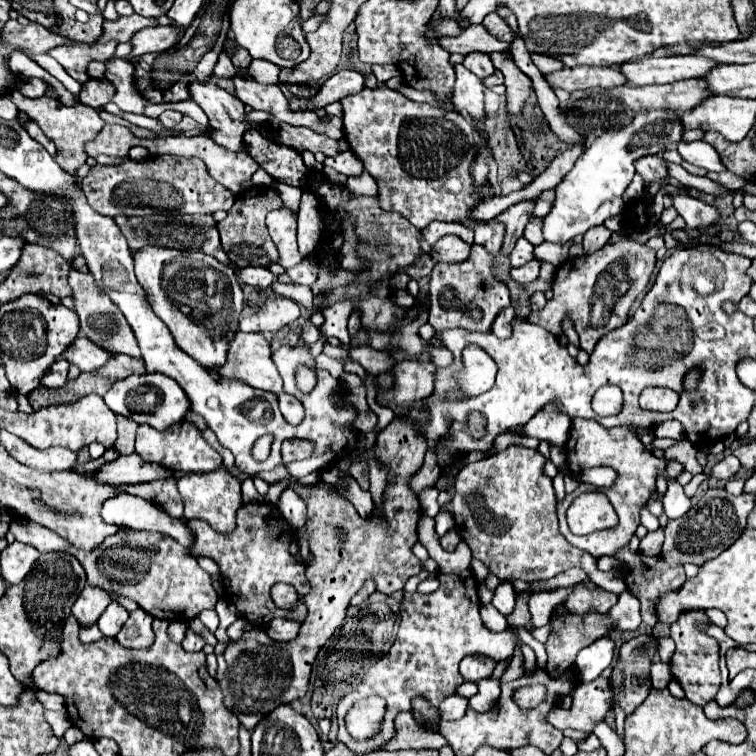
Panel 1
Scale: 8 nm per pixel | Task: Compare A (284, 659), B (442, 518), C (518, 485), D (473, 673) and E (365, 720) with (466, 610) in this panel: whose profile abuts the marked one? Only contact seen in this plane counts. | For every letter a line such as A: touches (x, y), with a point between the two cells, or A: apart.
A: touches (416, 528)
B: touches (435, 528)
C: touches (468, 546)
D: touches (474, 654)
E: touches (381, 720)

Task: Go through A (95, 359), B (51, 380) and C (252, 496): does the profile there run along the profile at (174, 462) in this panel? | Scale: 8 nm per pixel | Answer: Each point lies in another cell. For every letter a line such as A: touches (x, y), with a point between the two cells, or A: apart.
A: apart
B: apart
C: apart

